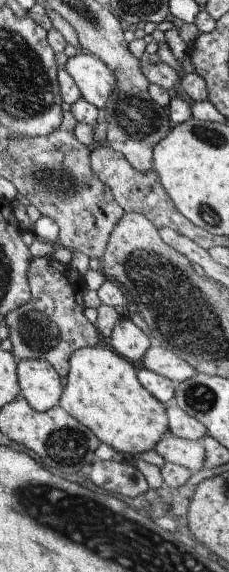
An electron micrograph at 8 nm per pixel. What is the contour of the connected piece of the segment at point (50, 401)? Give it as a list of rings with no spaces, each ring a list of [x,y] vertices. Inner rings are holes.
[[[22,360],[21,365],[18,366],[22,397],[26,398],[37,412],[45,412],[59,405],[61,395],[64,393],[60,378],[57,368],[46,360]]]

